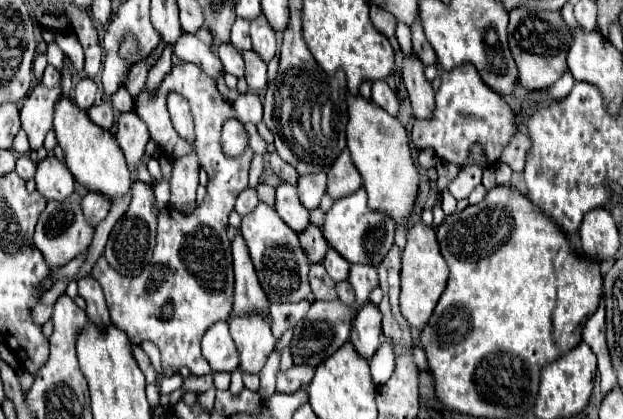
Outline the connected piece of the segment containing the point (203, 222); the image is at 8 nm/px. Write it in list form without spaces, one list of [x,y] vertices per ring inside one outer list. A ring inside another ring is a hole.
[[[188,62],[172,66],[154,92],[142,88],[142,92],[134,98],[134,112],[148,124],[152,140],[170,160],[174,160],[174,156],[186,156],[192,152],[198,156],[200,166],[208,172],[208,194],[190,216],[174,212],[172,206],[164,206],[160,210],[154,256],[140,276],[128,278],[118,274],[108,266],[104,256],[100,256],[94,264],[92,276],[104,290],[112,322],[124,328],[134,344],[150,340],[160,348],[162,372],[166,368],[174,368],[174,374],[178,374],[178,370],[186,366],[196,376],[210,374],[212,368],[200,352],[200,342],[212,324],[228,320],[232,314],[234,274],[232,250],[226,232],[228,216],[234,208],[236,196],[248,186],[252,150],[248,148],[240,158],[224,156],[220,148],[220,128],[228,118],[234,118],[236,112],[232,104],[222,98],[216,82],[206,78],[198,66]],[[168,92],[178,92],[190,104],[194,118],[192,142],[182,138],[172,126],[170,114],[166,110]]]

